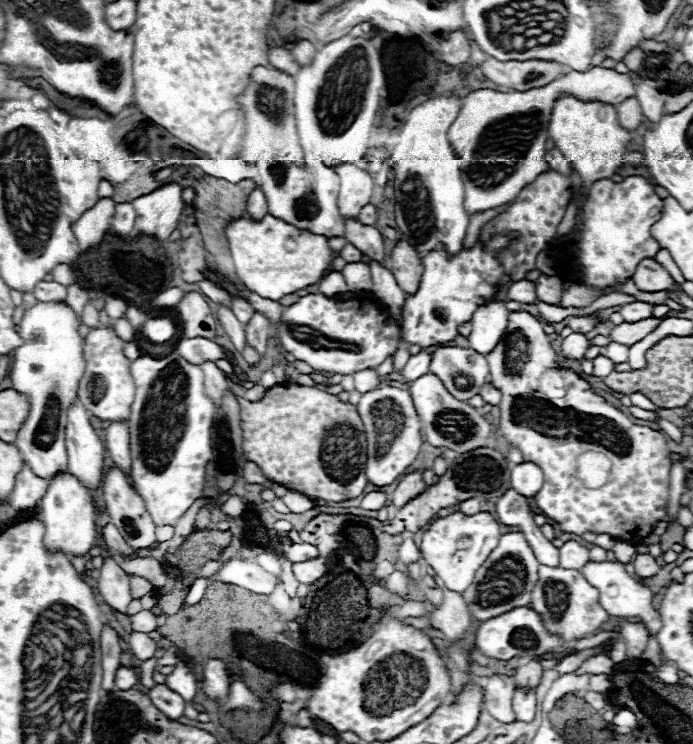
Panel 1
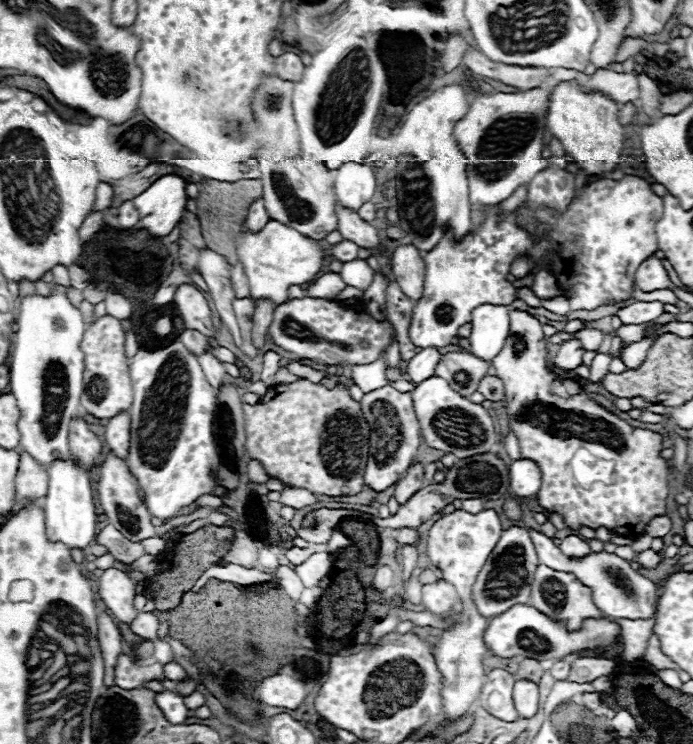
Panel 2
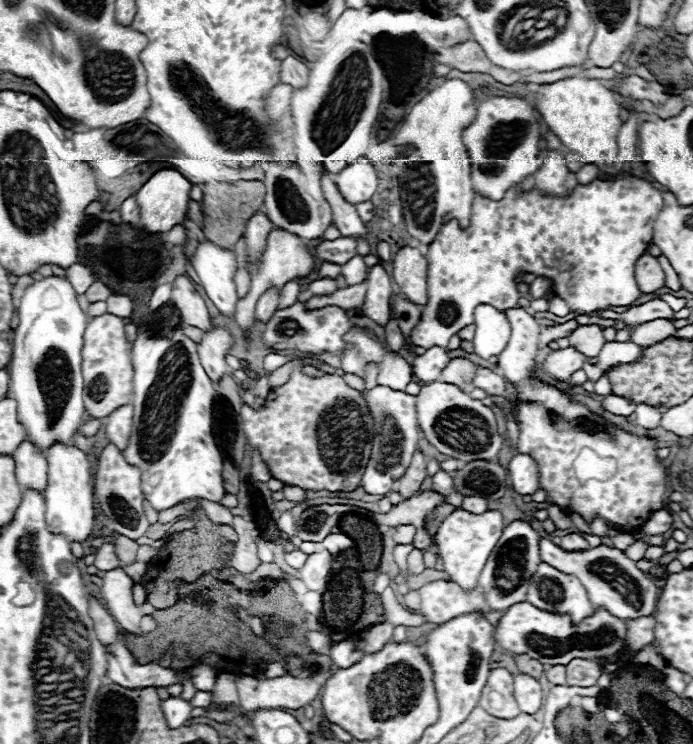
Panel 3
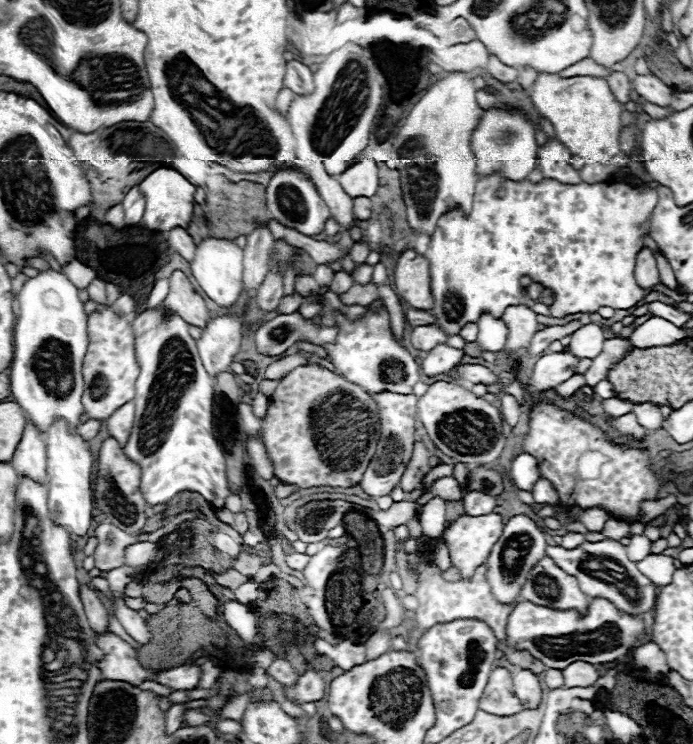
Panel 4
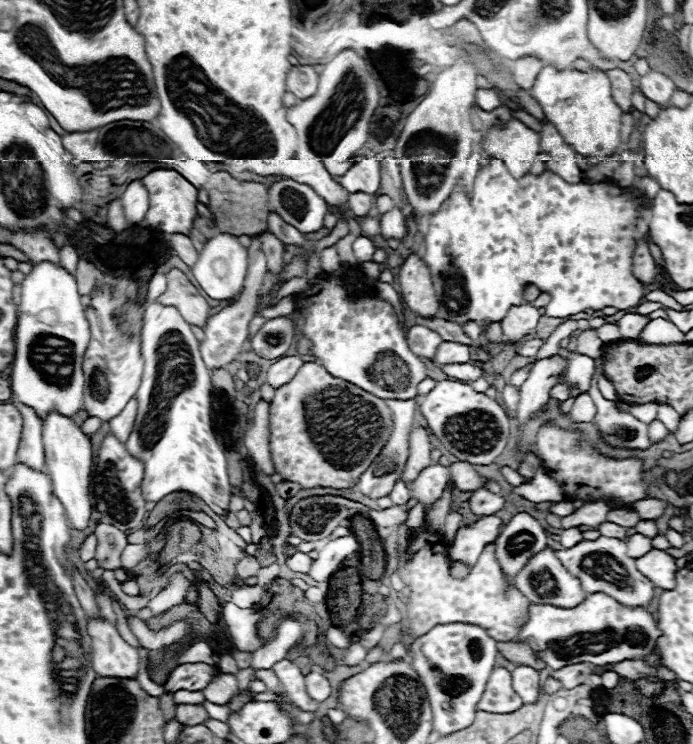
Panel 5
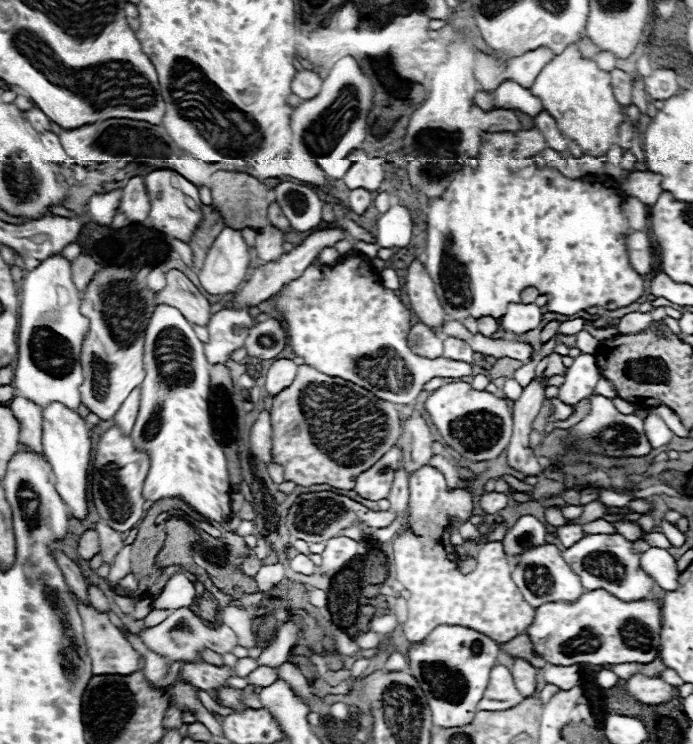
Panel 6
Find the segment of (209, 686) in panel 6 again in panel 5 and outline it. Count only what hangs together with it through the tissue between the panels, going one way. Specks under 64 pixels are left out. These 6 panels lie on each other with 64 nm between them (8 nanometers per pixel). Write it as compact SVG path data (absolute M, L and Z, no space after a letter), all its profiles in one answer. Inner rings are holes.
M180 664L168 676L168 692L176 690L204 690L216 676L222 672L212 668L210 664Z

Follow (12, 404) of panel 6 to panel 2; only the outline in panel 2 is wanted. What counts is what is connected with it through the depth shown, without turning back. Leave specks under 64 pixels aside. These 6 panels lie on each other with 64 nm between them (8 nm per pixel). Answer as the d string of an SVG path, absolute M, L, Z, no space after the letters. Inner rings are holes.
M20 452L20 468L16 474L16 498L42 498L48 488L48 474L42 464L36 464L28 452Z

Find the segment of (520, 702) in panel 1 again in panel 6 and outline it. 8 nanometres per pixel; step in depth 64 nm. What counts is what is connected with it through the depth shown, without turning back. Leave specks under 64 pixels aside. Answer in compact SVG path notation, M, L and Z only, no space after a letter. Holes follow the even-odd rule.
M514 660L512 676L514 676L516 688L520 690L522 696L530 696L534 692L538 670L532 664L528 664L528 660Z

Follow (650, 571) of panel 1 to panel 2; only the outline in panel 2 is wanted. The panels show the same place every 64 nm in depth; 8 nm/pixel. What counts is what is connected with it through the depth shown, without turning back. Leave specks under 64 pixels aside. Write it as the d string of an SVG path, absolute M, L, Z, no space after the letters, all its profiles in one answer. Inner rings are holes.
M644 550L638 554L638 562L644 566L644 568L654 568L658 562L662 560L662 556L654 550Z

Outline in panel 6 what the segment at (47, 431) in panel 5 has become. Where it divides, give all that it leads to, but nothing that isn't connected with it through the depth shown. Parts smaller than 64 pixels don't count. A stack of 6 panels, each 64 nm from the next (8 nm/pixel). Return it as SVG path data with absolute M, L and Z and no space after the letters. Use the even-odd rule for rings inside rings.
M48 404L42 412L42 450L52 466L52 472L56 476L56 490L66 502L68 510L84 518L86 516L86 470L90 464L90 428L84 422L84 418L70 410L64 408L64 404Z

